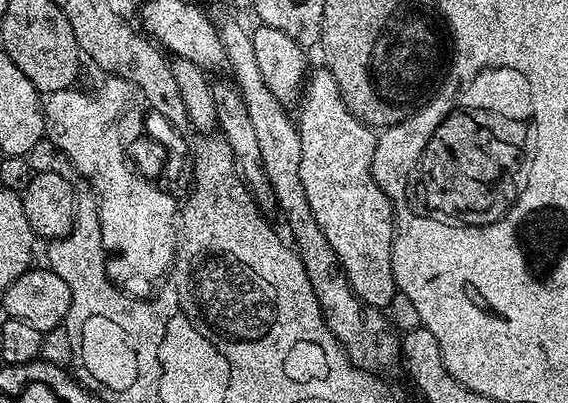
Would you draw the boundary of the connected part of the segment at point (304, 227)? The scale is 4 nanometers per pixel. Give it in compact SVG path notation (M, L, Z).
M216 17L214 24L221 36L221 48L225 48L227 66L232 74L230 77L245 100L245 108L249 108L249 124L253 124L257 148L261 148L261 164L275 193L275 205L291 229L290 241L301 264L305 264L305 276L309 276L309 284L313 284L313 296L317 296L325 324L354 366L362 370L384 372L394 362L396 365L400 361L400 335L393 329L388 315L382 309L364 306L363 301L355 295L341 260L337 260L337 252L333 252L333 244L325 240L325 232L321 232L321 224L317 224L313 208L309 208L305 184L301 184L301 136L296 119L287 115L288 107L277 100L273 92L269 92L269 84L265 84L265 79L261 77L253 52L251 30L243 27L235 18Z

